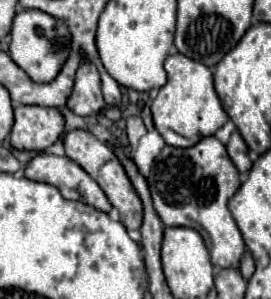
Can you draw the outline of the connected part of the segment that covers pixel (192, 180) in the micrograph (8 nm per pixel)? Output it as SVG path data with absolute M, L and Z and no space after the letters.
M204 137L188 149L164 147L150 175L146 177L154 201L154 209L166 227L196 229L210 251L210 259L218 267L238 267L246 253L242 233L228 211L228 199L238 191L238 169L230 161L226 147L216 137Z

